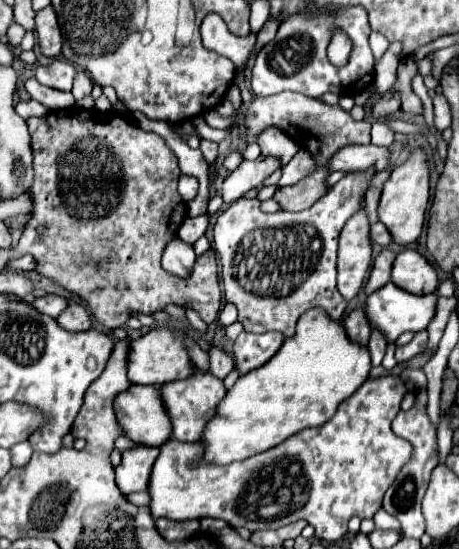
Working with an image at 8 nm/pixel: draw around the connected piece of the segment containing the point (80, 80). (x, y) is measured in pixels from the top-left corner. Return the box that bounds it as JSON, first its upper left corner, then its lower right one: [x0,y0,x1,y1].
[71,70,93,100]

